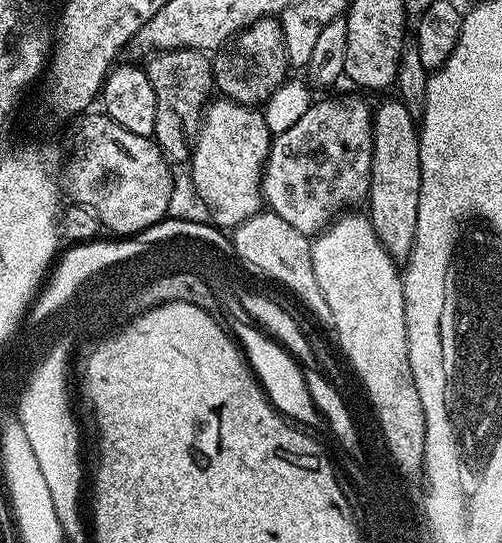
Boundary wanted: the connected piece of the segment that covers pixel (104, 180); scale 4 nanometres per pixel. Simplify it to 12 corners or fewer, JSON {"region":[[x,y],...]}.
{"region":[[85,114],[67,194],[117,236],[169,214],[155,138]]}

